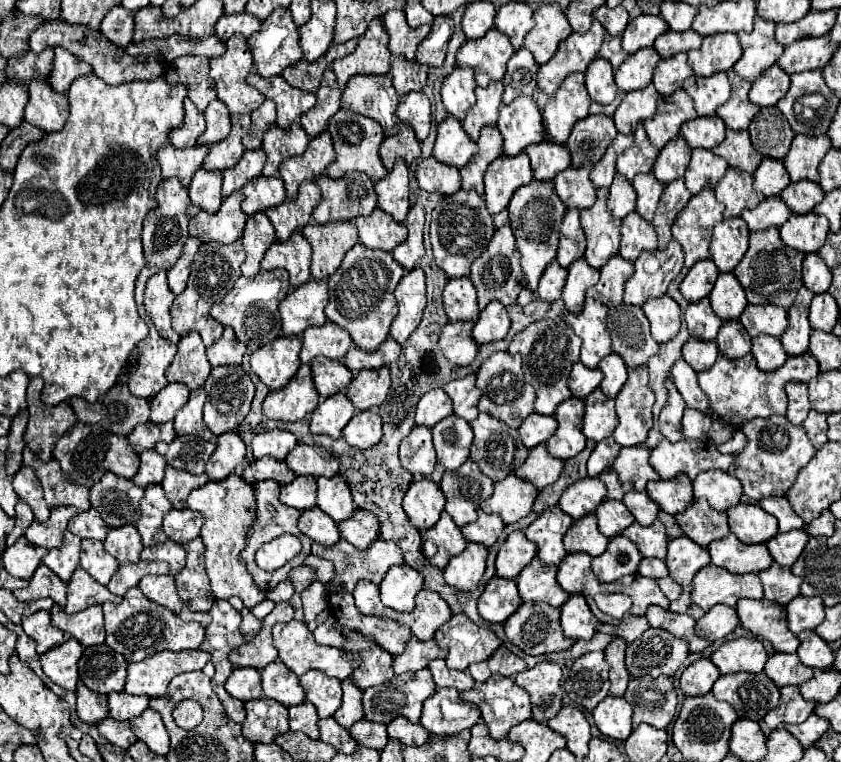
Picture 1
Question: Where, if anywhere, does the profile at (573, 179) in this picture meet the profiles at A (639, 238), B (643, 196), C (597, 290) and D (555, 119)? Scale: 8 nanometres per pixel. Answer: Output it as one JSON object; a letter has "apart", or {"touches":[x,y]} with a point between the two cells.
{"A":"apart","B":"apart","C":"apart","D":"apart"}

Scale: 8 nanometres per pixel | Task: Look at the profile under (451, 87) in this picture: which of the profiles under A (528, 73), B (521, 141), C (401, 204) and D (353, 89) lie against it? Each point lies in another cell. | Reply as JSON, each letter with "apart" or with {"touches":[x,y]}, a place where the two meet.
{"A":"apart","B":"apart","C":"apart","D":"apart"}

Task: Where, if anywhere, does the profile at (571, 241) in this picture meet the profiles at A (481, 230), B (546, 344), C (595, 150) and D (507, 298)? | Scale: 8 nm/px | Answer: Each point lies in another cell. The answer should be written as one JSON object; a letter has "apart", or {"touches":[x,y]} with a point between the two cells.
{"A":"apart","B":"apart","C":"apart","D":"apart"}

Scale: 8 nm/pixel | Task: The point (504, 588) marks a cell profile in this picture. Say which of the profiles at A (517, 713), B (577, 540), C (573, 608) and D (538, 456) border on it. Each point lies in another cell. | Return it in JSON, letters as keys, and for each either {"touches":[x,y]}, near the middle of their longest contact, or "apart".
{"A":"apart","B":"apart","C":"apart","D":"apart"}

